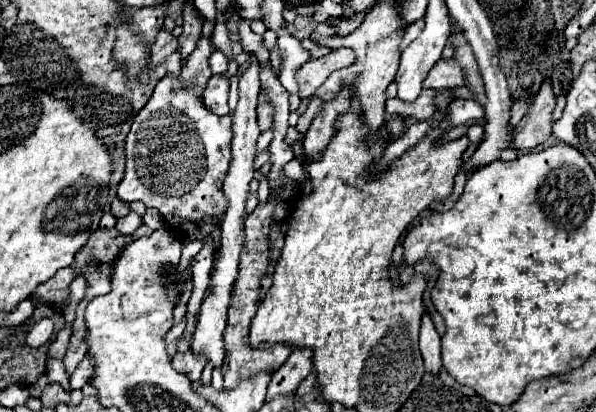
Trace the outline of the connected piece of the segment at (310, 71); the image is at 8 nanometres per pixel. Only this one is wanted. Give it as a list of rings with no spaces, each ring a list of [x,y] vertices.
[[[340,47],[340,49],[334,49],[330,51],[328,55],[324,57],[318,57],[318,59],[308,59],[296,73],[296,81],[298,81],[298,95],[302,99],[310,97],[324,81],[330,73],[342,69],[340,65],[344,63],[352,63],[352,49],[346,49],[346,47]]]

